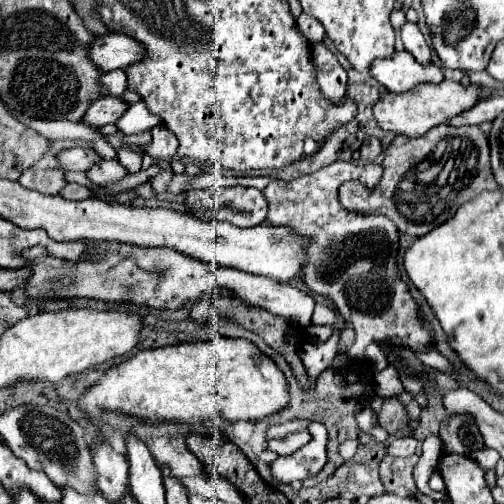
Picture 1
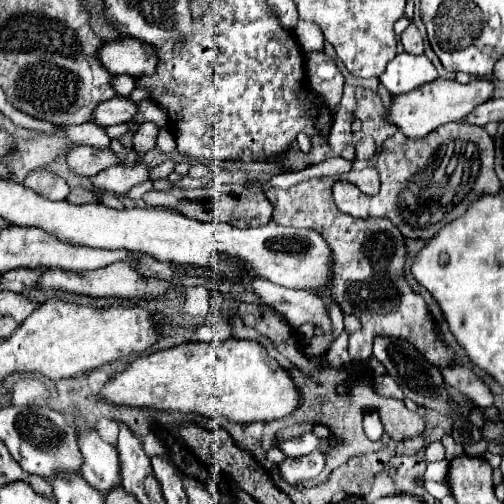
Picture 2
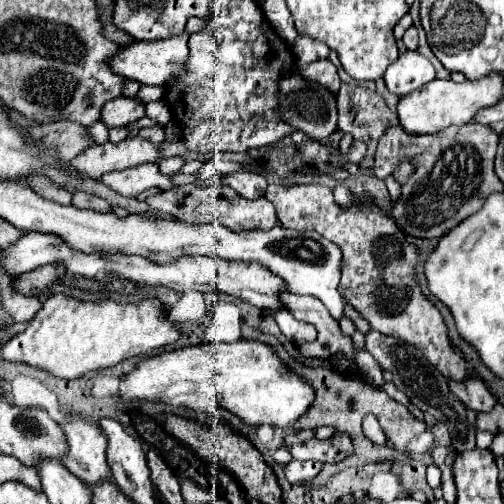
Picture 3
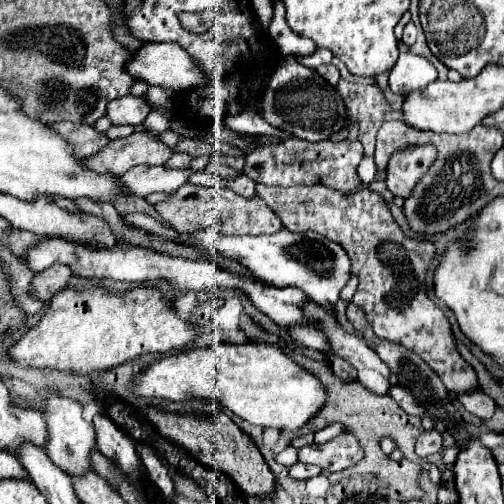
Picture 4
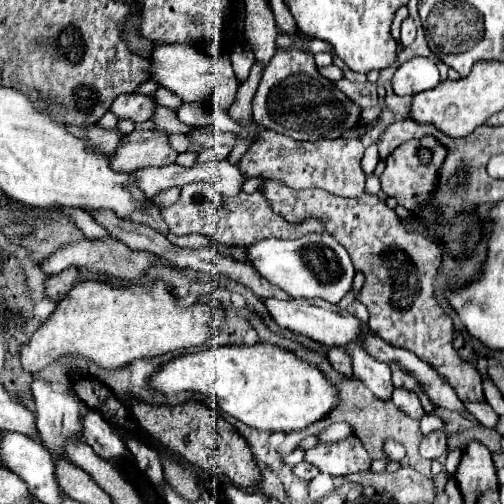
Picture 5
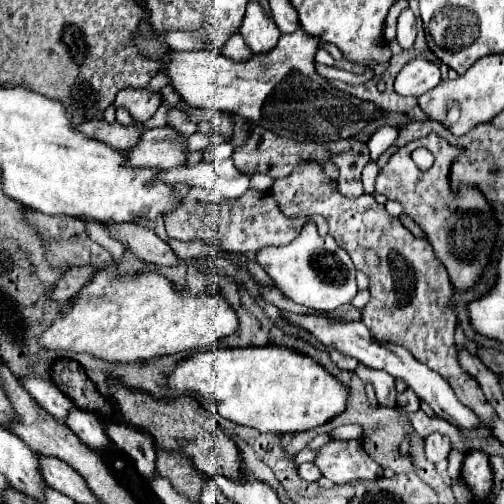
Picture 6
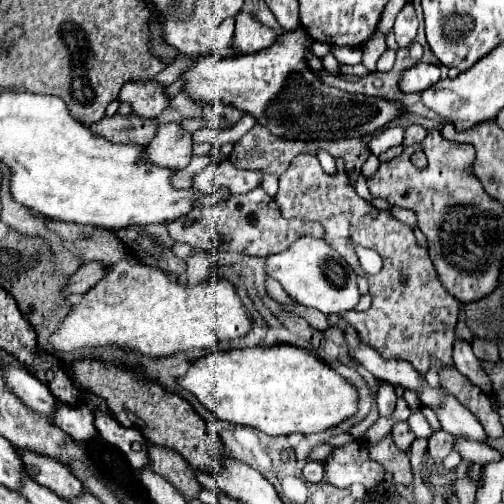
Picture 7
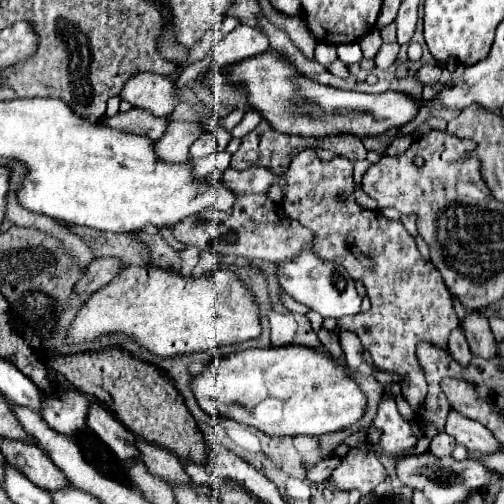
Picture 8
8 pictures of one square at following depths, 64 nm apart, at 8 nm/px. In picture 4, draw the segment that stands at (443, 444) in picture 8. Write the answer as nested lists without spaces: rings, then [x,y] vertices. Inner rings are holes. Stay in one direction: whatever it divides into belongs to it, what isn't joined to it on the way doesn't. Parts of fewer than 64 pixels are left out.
[[[430,430],[430,432],[424,432],[418,442],[416,442],[416,454],[420,458],[428,458],[428,456],[436,456],[444,450],[442,446],[442,434],[438,430]]]

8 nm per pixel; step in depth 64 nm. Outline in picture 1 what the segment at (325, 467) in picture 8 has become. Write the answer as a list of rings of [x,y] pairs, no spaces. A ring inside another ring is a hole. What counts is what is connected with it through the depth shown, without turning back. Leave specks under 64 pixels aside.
[[[310,422],[308,432],[312,434],[312,444],[308,448],[302,448],[302,452],[294,452],[288,458],[280,456],[274,460],[272,466],[272,476],[278,482],[292,484],[298,480],[306,480],[316,476],[324,464],[326,464],[326,440],[328,440],[328,430],[320,422]]]

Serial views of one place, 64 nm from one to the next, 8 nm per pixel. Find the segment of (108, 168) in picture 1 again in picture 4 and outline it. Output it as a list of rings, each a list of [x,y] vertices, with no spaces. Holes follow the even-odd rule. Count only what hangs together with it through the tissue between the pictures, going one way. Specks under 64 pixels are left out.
[[[136,166],[130,172],[122,174],[118,180],[134,194],[146,198],[154,192],[176,192],[180,186],[188,182],[194,170],[174,170],[166,166]]]

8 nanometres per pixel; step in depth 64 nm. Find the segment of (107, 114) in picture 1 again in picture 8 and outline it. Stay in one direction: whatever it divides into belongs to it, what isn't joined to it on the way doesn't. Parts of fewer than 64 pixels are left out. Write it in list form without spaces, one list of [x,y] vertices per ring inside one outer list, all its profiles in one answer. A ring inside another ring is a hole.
[[[140,72],[126,82],[120,98],[136,108],[150,110],[154,116],[168,116],[180,104],[180,90],[168,76]]]

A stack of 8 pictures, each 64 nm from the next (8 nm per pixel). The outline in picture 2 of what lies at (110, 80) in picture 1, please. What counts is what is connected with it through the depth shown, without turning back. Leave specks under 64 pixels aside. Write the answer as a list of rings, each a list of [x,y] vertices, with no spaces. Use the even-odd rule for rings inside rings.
[[[114,76],[114,78],[112,78],[112,86],[116,88],[116,92],[118,92],[120,96],[130,96],[132,90],[136,88],[134,78],[130,78],[130,76]]]

